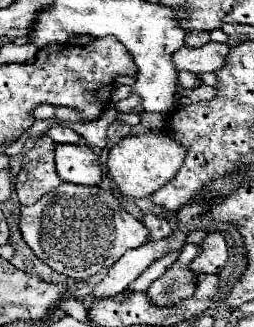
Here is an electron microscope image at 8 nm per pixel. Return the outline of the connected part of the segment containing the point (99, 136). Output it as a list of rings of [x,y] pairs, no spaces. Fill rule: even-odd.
[[[108,106],[108,110],[94,122],[88,124],[72,124],[72,128],[90,144],[96,148],[104,148],[106,146],[106,128],[114,122],[116,118],[116,108]]]

